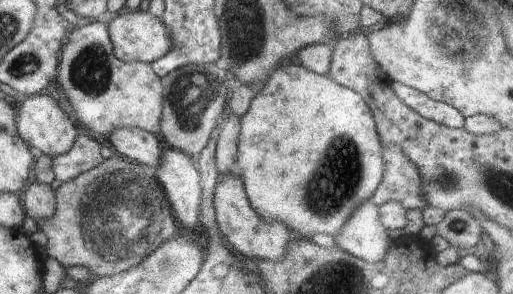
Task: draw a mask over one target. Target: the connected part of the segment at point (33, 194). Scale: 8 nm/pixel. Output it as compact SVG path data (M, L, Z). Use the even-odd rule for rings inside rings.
M35 179L25 195L25 206L27 215L36 222L54 217L58 213L56 187Z

